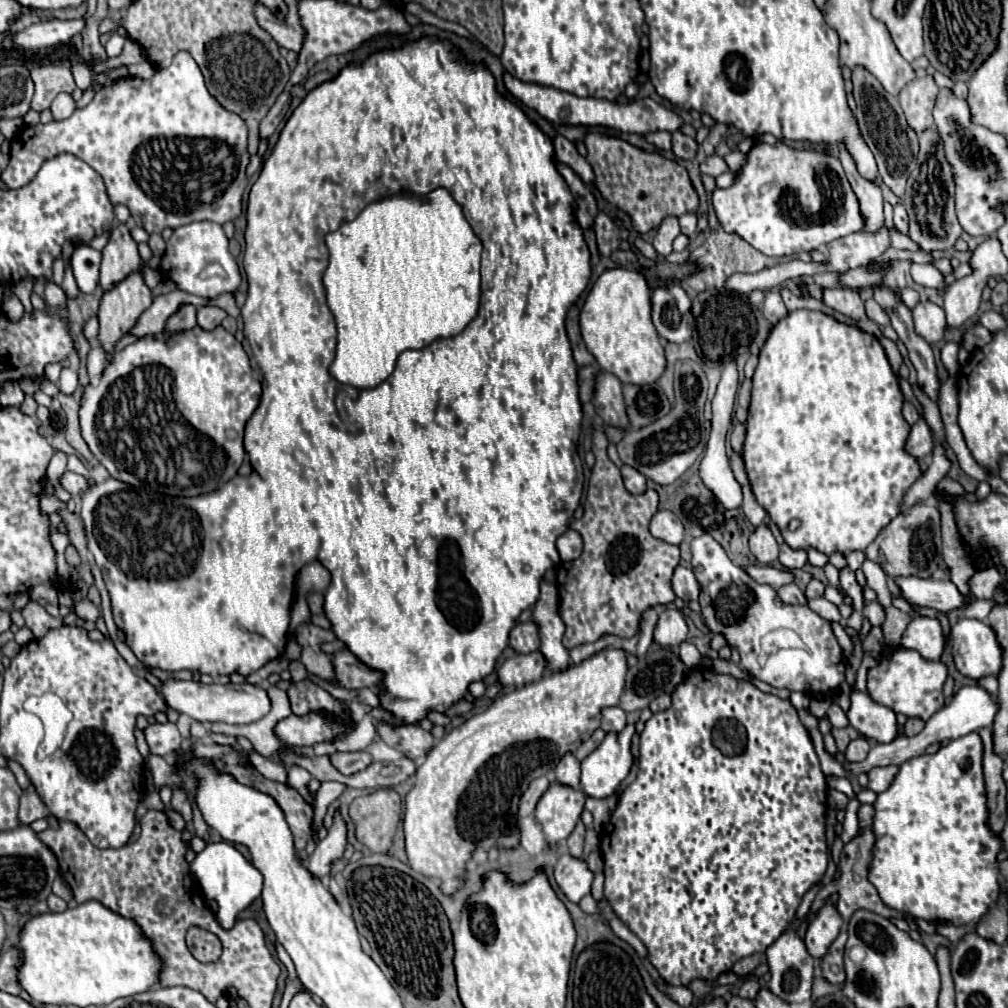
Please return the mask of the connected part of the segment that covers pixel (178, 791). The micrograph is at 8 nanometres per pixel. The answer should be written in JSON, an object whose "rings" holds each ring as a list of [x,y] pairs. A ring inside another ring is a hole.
{"rings":[[[175,787],[175,789],[173,789],[171,809],[177,811],[177,813],[181,813],[181,817],[183,817],[187,823],[191,823],[193,813],[191,813],[191,803],[189,803],[189,797],[187,797],[185,787]]]}

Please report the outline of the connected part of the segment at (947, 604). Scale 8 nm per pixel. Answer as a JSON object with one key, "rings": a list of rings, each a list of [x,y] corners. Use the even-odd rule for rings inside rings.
{"rings":[[[897,577],[895,585],[899,587],[897,597],[903,597],[913,607],[929,607],[941,613],[963,607],[969,603],[949,579],[919,579],[919,577]]]}

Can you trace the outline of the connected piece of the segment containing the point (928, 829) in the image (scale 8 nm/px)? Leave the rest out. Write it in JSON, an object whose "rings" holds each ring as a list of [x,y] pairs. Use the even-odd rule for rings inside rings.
{"rings":[[[969,733],[965,737],[959,737],[955,741],[945,743],[935,755],[919,755],[913,757],[909,761],[905,761],[899,767],[897,777],[893,779],[893,783],[889,785],[887,791],[877,795],[877,801],[873,803],[875,815],[873,815],[873,833],[875,833],[875,845],[871,849],[871,863],[869,863],[869,881],[875,885],[875,889],[879,891],[881,901],[905,915],[917,917],[917,919],[925,919],[931,923],[951,923],[951,925],[967,925],[973,923],[977,925],[981,921],[983,915],[987,915],[987,911],[997,903],[999,895],[1001,895],[1001,885],[999,885],[999,867],[997,865],[997,855],[1003,849],[1001,843],[1001,835],[993,835],[993,829],[989,827],[989,807],[987,807],[987,799],[985,799],[985,781],[983,781],[983,767],[981,767],[981,759],[983,759],[983,745],[981,745],[981,737],[977,733]]]}

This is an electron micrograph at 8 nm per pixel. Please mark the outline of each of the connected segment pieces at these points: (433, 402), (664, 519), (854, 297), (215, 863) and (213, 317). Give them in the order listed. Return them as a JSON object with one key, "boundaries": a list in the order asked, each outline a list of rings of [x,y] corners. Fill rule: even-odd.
{"boundaries":[[[[421,39],[419,43],[409,43],[401,49],[375,53],[361,67],[347,67],[335,81],[309,91],[285,123],[271,157],[265,161],[263,171],[249,193],[245,229],[247,245],[243,255],[249,295],[241,307],[245,323],[243,349],[251,359],[251,367],[261,371],[263,395],[245,427],[245,451],[251,467],[269,483],[269,489],[279,497],[279,501],[303,505],[307,517],[315,523],[317,535],[321,537],[321,549],[317,551],[315,560],[331,573],[331,583],[325,591],[323,603],[325,617],[329,619],[335,637],[343,641],[361,663],[383,675],[377,697],[381,707],[393,715],[393,727],[419,725],[419,721],[431,711],[445,713],[449,707],[465,699],[471,683],[483,681],[495,671],[495,663],[507,647],[509,633],[517,625],[519,615],[537,603],[545,571],[559,563],[555,547],[557,537],[569,529],[581,499],[583,465],[577,441],[583,415],[577,397],[577,365],[565,333],[565,315],[585,291],[591,267],[583,231],[575,223],[573,195],[553,165],[553,153],[551,139],[545,137],[515,103],[497,95],[495,79],[485,67],[461,61],[449,43]],[[401,187],[409,187],[409,191],[417,191],[417,195],[429,195],[433,187],[445,187],[461,205],[465,219],[483,245],[481,307],[477,317],[461,333],[437,339],[427,349],[403,351],[387,381],[373,389],[349,387],[337,383],[337,379],[329,375],[329,363],[333,363],[333,351],[337,349],[337,327],[333,323],[333,313],[325,303],[325,285],[321,283],[325,263],[329,263],[325,231],[337,231],[341,223],[355,219],[361,207],[367,207],[373,199],[381,199],[381,195],[393,195],[393,191],[401,191]],[[291,279],[295,279],[297,285],[301,283],[305,291],[303,295],[283,293],[285,283]]],[[[657,511],[651,519],[651,535],[665,543],[679,545],[685,539],[685,529],[671,511]]],[[[827,289],[823,293],[823,303],[839,313],[843,313],[845,317],[851,317],[855,321],[859,321],[859,327],[865,331],[873,331],[873,323],[865,317],[865,309],[863,309],[863,301],[859,299],[857,291],[849,291],[849,289]]],[[[227,841],[209,843],[193,859],[193,863],[191,863],[191,875],[193,875],[195,883],[199,885],[203,897],[217,901],[217,905],[219,905],[217,919],[219,919],[219,923],[225,929],[233,927],[235,917],[261,895],[261,887],[263,887],[261,873],[233,845],[229,845]]],[[[213,305],[201,307],[197,311],[197,325],[201,329],[205,329],[205,331],[213,331],[217,325],[221,325],[221,321],[225,317],[227,317],[227,313],[223,309],[219,309],[219,307],[213,307]]]]}

